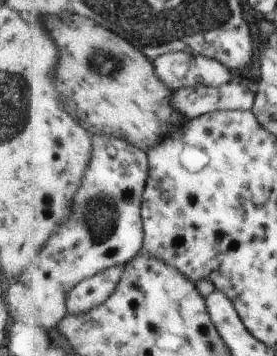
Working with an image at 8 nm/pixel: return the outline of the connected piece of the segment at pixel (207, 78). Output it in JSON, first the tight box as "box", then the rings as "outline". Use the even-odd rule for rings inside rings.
{"box":[155,51,233,92],"outline":[[[187,51],[166,53],[155,64],[161,81],[176,92],[188,87],[199,88],[200,85],[221,87],[233,79],[231,69],[225,63]]]}

